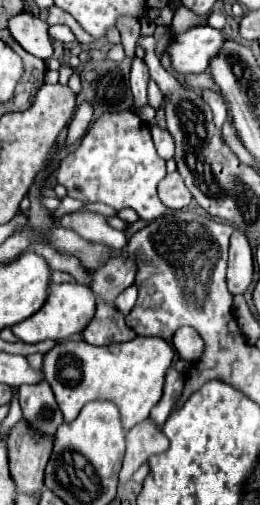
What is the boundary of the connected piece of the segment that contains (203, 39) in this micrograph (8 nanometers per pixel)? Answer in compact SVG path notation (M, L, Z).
M207 24L175 36L167 46L173 58L173 70L179 74L209 70L209 60L219 54L223 42L227 42L223 32Z

